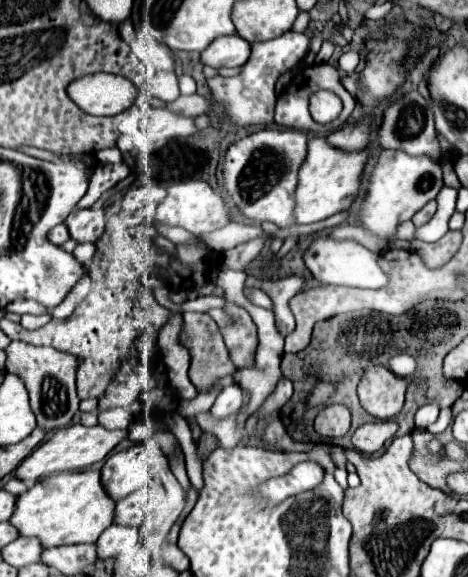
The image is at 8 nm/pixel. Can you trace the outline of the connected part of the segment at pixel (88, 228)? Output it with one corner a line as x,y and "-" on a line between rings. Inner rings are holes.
86,208
86,210
74,210
66,218
66,226
70,232
70,238
78,244
96,242
104,232
104,210
102,208

